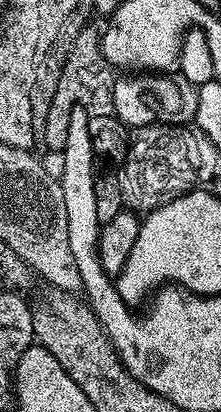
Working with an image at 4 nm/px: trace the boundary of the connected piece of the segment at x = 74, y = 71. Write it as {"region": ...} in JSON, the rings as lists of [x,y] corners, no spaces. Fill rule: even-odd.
{"region":[[[84,27],[75,35],[51,107],[43,110],[45,122],[42,125],[40,122],[39,137],[40,140],[41,137],[45,140],[46,147],[54,155],[60,154],[67,147],[67,131],[71,127],[71,119],[78,110],[84,111],[89,117],[107,116],[113,112],[112,91],[115,89],[118,74],[103,55],[98,30],[91,28]]]}

